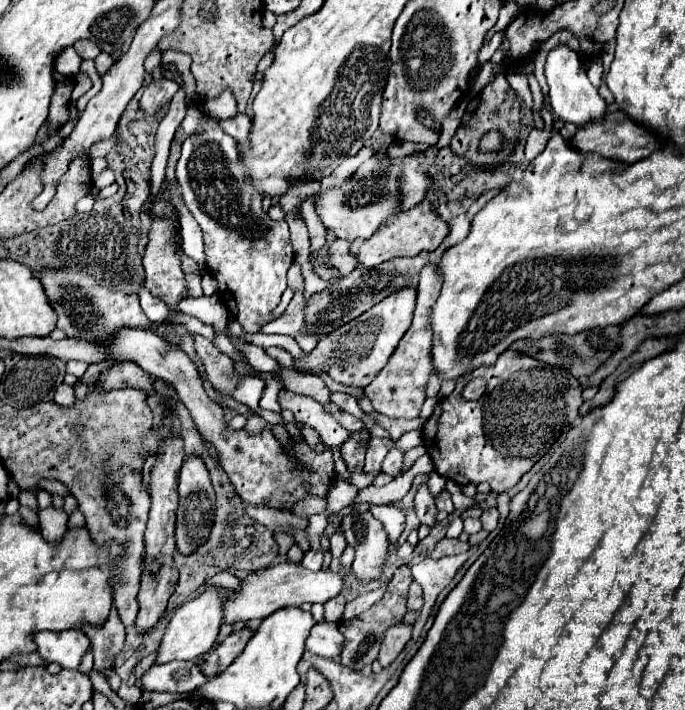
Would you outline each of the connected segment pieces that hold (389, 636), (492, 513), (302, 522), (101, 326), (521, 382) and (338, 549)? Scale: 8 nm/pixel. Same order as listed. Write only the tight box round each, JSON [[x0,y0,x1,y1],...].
[[379,624,411,668],[481,508,499,532],[245,504,307,534],[41,270,151,342],[423,350,583,494],[330,532,347,558]]

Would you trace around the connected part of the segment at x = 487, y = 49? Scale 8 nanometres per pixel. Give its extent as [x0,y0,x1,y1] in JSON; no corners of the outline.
[478,31,504,64]

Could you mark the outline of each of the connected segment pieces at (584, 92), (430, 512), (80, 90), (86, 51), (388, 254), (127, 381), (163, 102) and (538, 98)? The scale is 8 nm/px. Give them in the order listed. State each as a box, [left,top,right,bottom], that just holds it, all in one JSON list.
[[545,44,607,126],[415,484,437,526],[71,72,92,101],[75,40,101,60],[351,200,449,268],[99,362,155,396],[141,78,179,114],[528,72,544,113]]

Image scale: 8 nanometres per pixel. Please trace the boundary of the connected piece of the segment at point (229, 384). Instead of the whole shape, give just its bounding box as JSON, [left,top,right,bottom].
[195,336,301,438]

